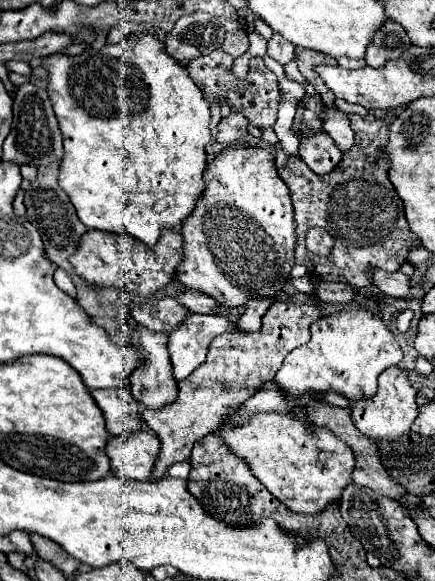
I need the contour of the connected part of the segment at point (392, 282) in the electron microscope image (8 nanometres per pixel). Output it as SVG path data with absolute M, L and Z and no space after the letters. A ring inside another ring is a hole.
M370 269L368 273L370 273L370 279L372 279L372 285L376 285L380 289L380 293L386 295L386 297L400 299L410 291L410 281L400 271L388 273L388 271L382 271L382 269Z

